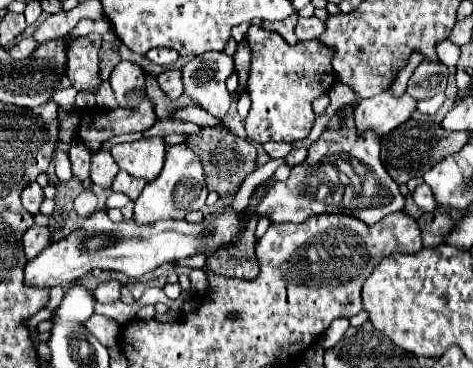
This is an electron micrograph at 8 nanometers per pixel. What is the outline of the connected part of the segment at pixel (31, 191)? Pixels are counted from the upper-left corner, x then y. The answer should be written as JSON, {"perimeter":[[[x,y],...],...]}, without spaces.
{"perimeter":[[[30,183],[30,185],[22,191],[22,195],[20,195],[20,201],[22,201],[24,209],[26,209],[28,213],[32,213],[32,215],[38,213],[42,199],[44,199],[44,195],[42,195],[42,187],[40,187],[38,183]]]}

